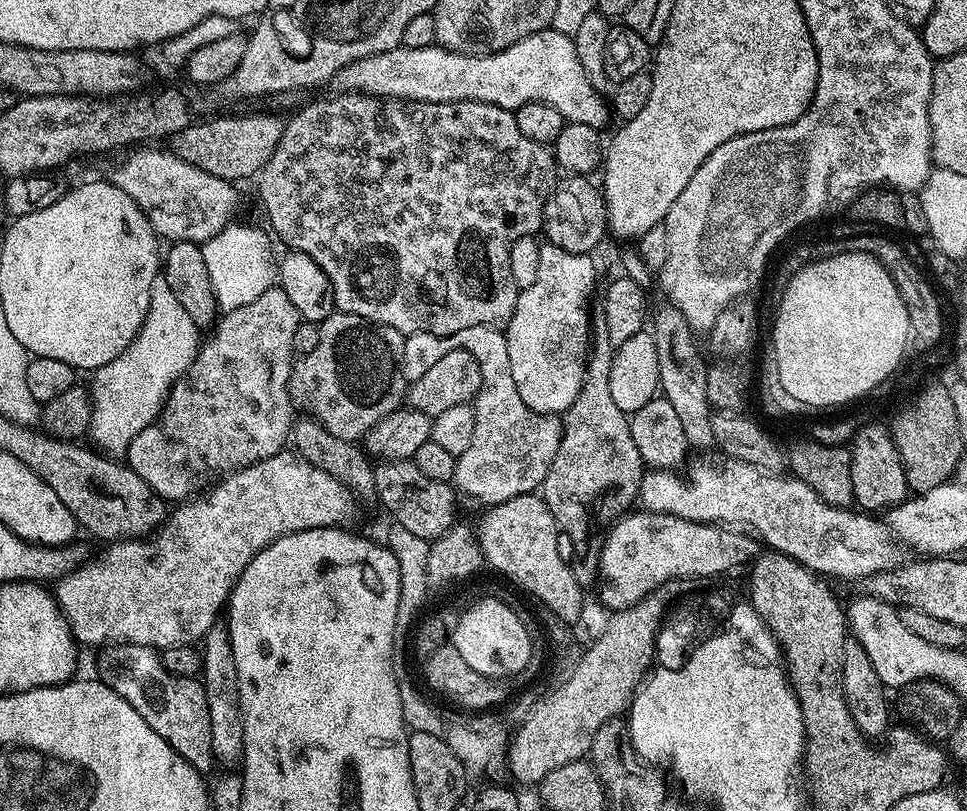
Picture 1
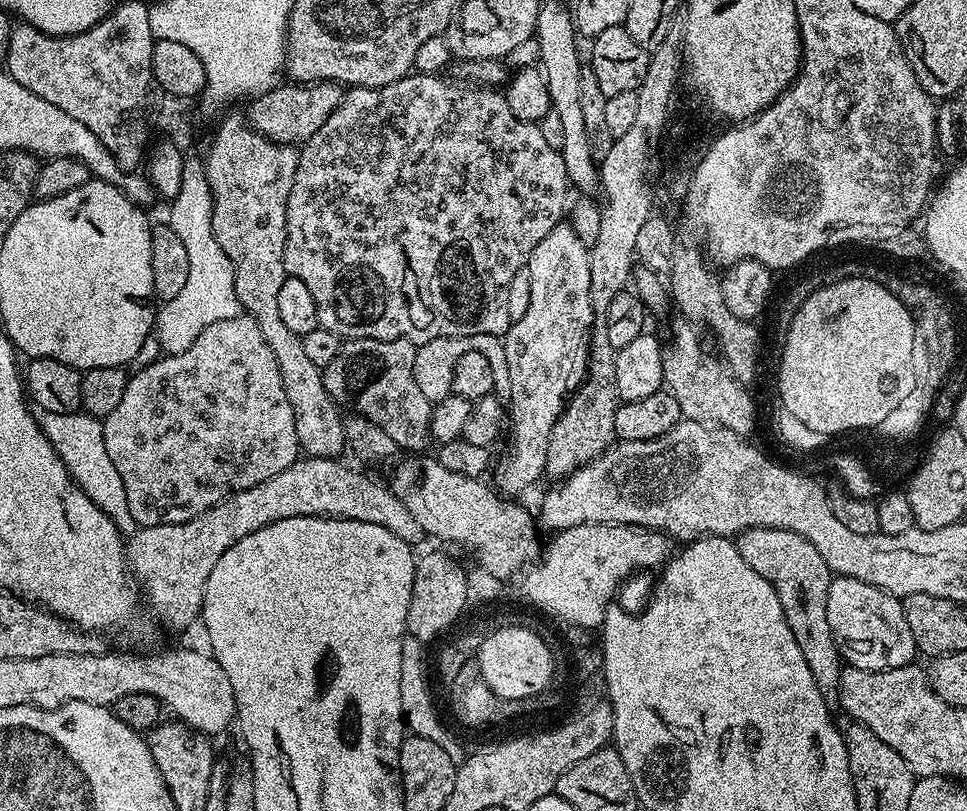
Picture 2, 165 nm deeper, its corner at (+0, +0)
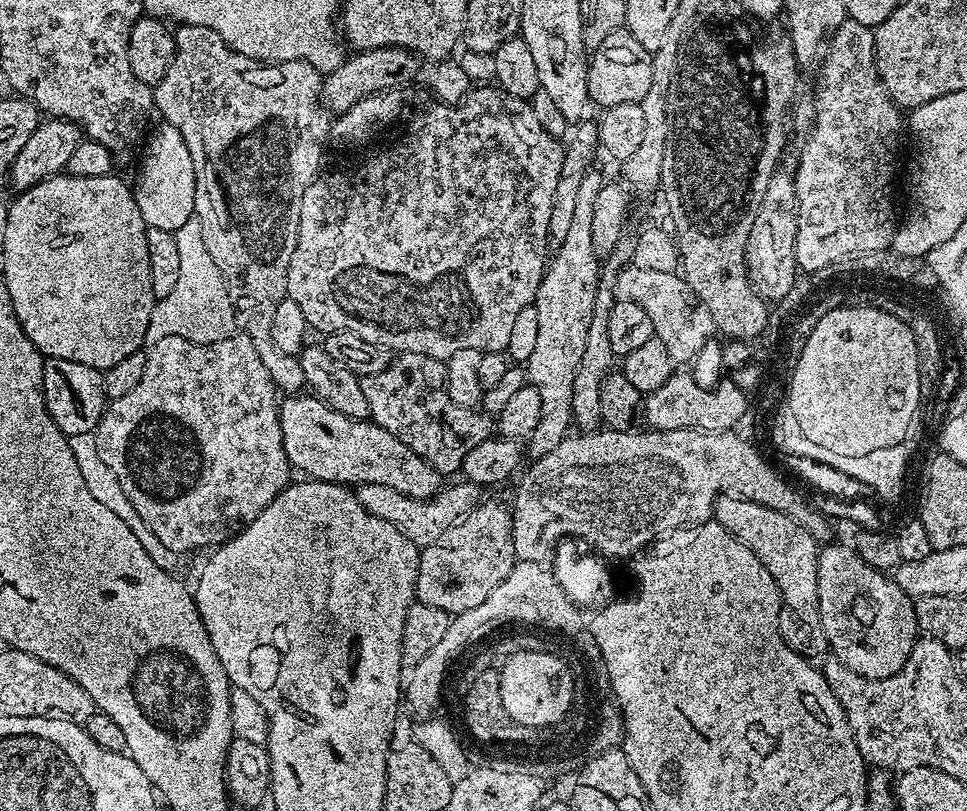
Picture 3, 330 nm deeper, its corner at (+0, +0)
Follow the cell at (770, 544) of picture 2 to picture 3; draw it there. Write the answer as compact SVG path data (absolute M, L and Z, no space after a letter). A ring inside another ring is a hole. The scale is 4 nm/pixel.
M727 494L721 496L716 502L714 520L734 538L738 538L738 542L742 542L742 546L746 546L746 550L754 553L758 562L762 562L762 566L766 566L766 570L770 570L770 578L774 578L774 582L778 586L783 607L787 611L789 608L808 627L814 643L823 645L825 643L824 631L820 625L820 607L818 606L818 558L820 553L816 539L801 524L794 522L794 518L790 518L778 510L770 510L770 506L762 506L758 502L744 500L740 496Z

